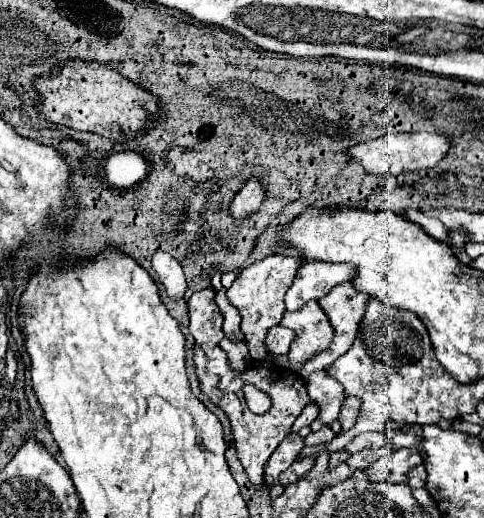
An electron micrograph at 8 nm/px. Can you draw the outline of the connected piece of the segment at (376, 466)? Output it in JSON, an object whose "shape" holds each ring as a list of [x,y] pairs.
{"shape":[[[399,449],[387,457],[377,459],[367,467],[371,481],[389,481],[389,483],[407,483],[407,473],[421,465],[423,459],[417,449]]]}

